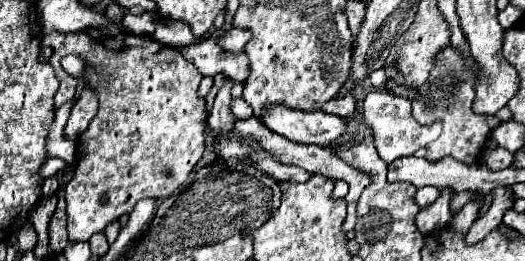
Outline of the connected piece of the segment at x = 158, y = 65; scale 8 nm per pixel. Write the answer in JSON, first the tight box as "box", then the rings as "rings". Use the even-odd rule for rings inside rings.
{"box":[44,31,206,241],"rings":[[[52,31],[50,35],[44,37],[44,45],[50,45],[50,47],[54,49],[54,53],[52,53],[52,57],[50,57],[50,65],[54,67],[56,77],[58,77],[58,81],[60,81],[60,89],[58,89],[58,93],[56,93],[56,107],[60,107],[62,103],[66,103],[66,101],[76,93],[76,89],[78,89],[78,79],[72,77],[72,75],[68,75],[68,73],[62,69],[62,65],[60,65],[60,59],[62,59],[64,55],[68,55],[68,53],[78,53],[80,57],[84,57],[84,59],[88,61],[88,69],[86,69],[86,75],[84,75],[84,83],[86,83],[88,87],[92,87],[92,89],[98,93],[98,97],[100,97],[100,111],[98,111],[98,115],[92,119],[92,123],[90,123],[90,127],[86,129],[86,133],[82,133],[80,139],[76,141],[78,167],[76,167],[74,179],[66,185],[68,237],[70,237],[70,241],[88,241],[94,233],[104,231],[104,227],[106,227],[108,223],[116,221],[116,219],[118,219],[120,215],[124,215],[124,213],[130,213],[130,211],[134,209],[136,201],[146,199],[146,197],[152,197],[152,199],[158,199],[158,197],[170,197],[170,195],[172,195],[172,193],[174,193],[174,191],[176,191],[176,189],[186,181],[186,177],[190,175],[190,171],[194,169],[194,165],[200,161],[200,157],[202,157],[202,153],[204,153],[204,147],[206,147],[206,145],[204,145],[206,103],[204,103],[204,99],[198,97],[198,85],[200,85],[200,81],[202,81],[202,75],[200,75],[200,71],[198,71],[198,69],[196,69],[188,59],[184,59],[184,57],[182,57],[174,47],[162,45],[162,43],[150,39],[148,35],[122,33],[122,35],[118,35],[118,37],[110,37],[110,39],[106,39],[106,41],[94,41],[86,31],[80,31],[80,33],[56,33],[56,31]],[[166,167],[170,167],[170,175],[164,173]],[[102,195],[108,197],[106,203],[100,201]]]}

